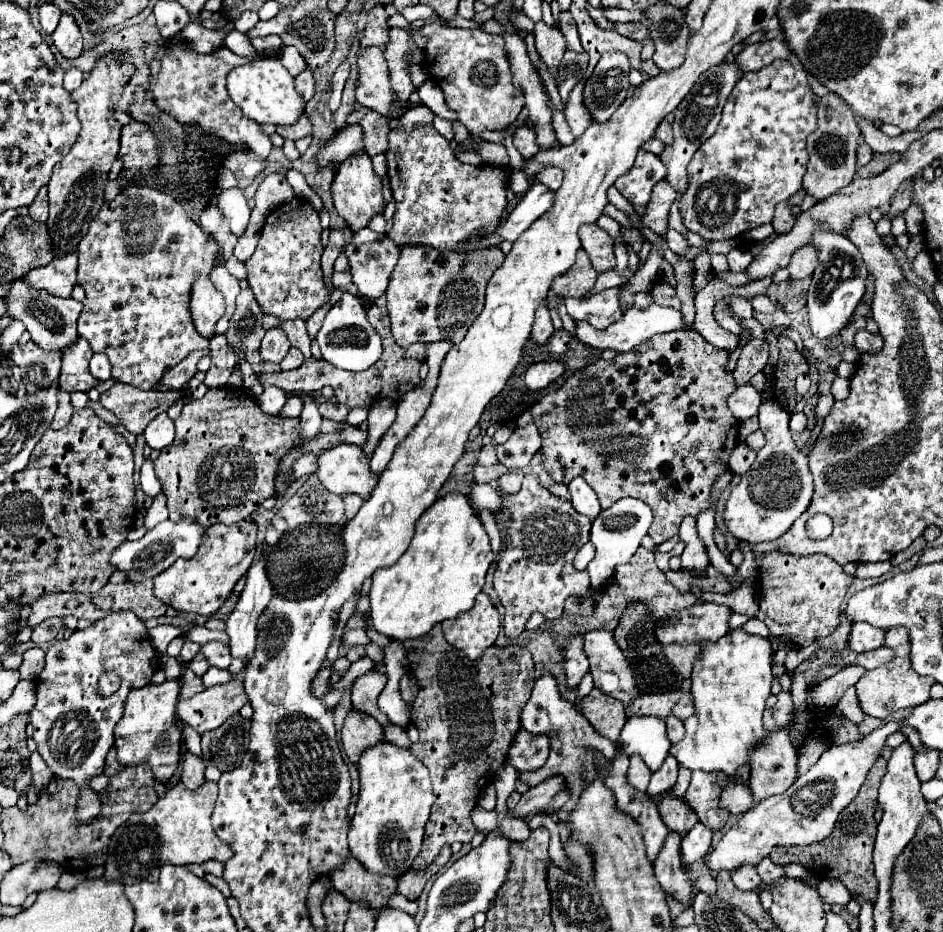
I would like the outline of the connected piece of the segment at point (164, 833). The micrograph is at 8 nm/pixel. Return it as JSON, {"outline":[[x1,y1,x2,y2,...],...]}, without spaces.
{"outline":[[178,782,174,788,166,792,164,798,160,798,152,810,146,814,136,814,130,824,142,824,148,826,156,838,158,838,158,864,204,864,208,860,226,862,230,860,232,852,228,844,222,844,218,840,214,828,212,828,212,810,218,796,218,784,206,782,196,792,188,792,182,782]]}

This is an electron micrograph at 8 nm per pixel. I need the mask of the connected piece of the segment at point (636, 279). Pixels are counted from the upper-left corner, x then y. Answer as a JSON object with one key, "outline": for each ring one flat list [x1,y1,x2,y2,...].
{"outline":[[652,246,644,266,624,284,620,286,618,290,618,296,620,296,620,308,622,312,626,312,628,308,634,306,634,296,638,292,650,292,652,290,652,284,654,284,654,278,656,278,656,272,658,272,658,266,662,264,662,254,658,248]]}

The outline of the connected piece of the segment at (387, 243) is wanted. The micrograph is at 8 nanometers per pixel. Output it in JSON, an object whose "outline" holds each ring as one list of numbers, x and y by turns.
{"outline":[[366,228,364,234,356,234,346,246,346,256,350,260,352,280,360,294,376,300,388,288,390,274,400,258,400,246,396,246,388,236,372,234,372,230]]}

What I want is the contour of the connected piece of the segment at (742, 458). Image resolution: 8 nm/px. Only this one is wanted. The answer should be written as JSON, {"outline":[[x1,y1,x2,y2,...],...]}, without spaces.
{"outline":[[738,442,736,448,734,448,732,454,730,454,728,470,730,470,732,474,736,474,736,476,742,476,742,474,746,474,746,472,750,470,750,466,752,466,754,460,756,460,756,452,750,450,744,442]]}

